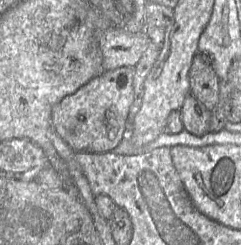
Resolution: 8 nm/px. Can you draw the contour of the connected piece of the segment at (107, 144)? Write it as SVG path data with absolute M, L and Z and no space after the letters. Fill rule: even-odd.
M133 67L105 71L67 95L52 108L51 123L55 133L75 152L113 151L127 136L129 109L133 102Z

